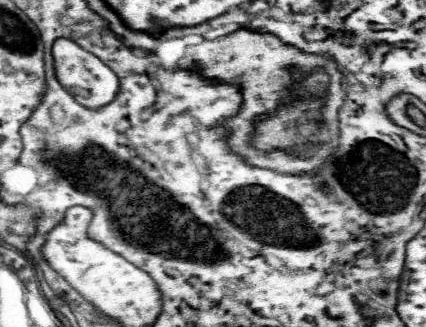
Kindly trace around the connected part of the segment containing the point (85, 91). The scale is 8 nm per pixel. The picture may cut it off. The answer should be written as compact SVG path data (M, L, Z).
M66 38L56 40L52 54L56 60L56 76L58 76L60 84L76 98L78 104L82 104L90 110L98 110L100 106L106 106L108 102L112 102L112 98L118 94L118 90L120 90L118 76L102 60L98 60L94 54L86 52L72 40L66 40Z

